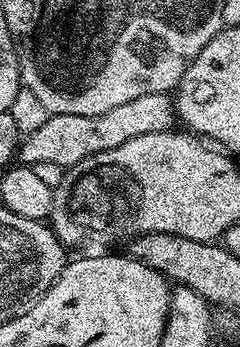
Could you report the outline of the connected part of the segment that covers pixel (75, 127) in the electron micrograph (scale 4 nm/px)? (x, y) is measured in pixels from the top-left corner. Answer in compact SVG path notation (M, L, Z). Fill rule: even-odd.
M151 93L142 95L139 99L130 99L130 103L122 103L122 107L114 107L103 115L54 113L48 116L42 127L21 140L18 161L19 164L30 166L34 163L58 163L71 167L82 163L82 159L90 159L90 155L122 147L126 139L138 139L138 135L171 130L172 121L174 125L174 101L166 93Z

